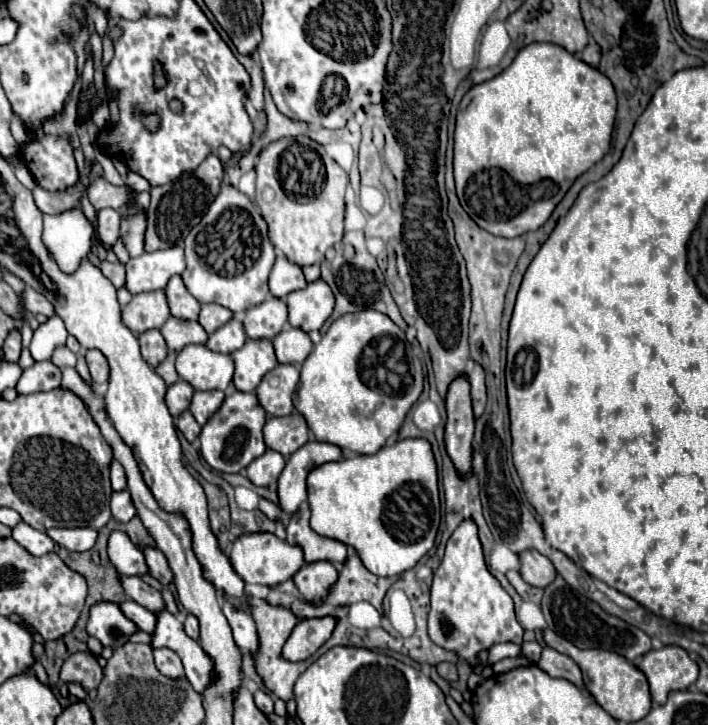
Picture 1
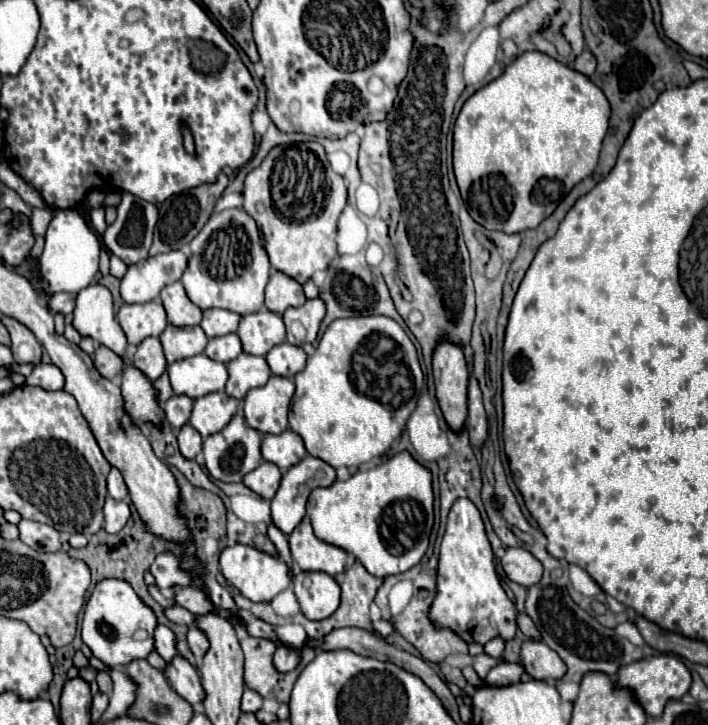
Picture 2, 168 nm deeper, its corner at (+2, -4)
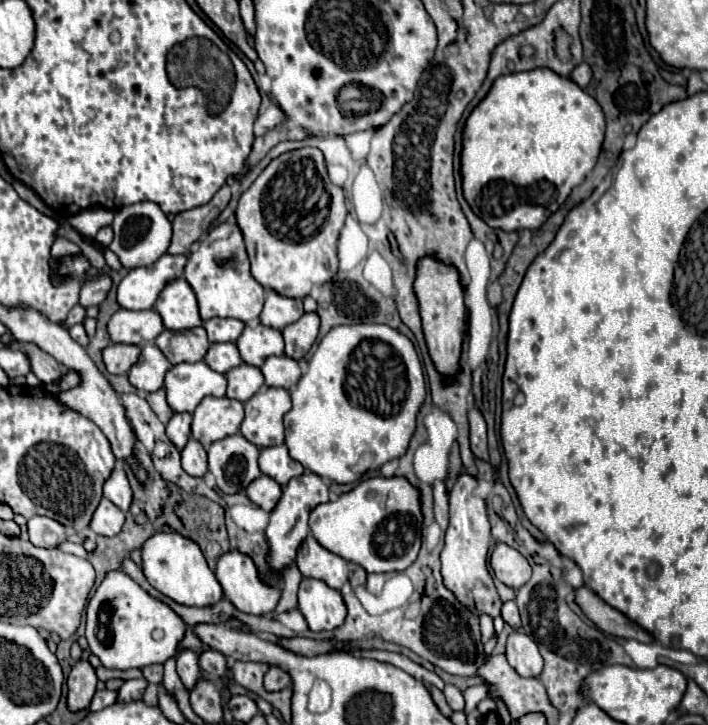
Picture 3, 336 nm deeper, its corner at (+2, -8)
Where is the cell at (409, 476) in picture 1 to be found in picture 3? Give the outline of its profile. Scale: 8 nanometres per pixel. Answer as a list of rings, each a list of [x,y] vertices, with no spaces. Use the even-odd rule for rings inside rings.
[[[369,477],[355,489],[339,495],[335,501],[317,505],[309,515],[309,527],[315,539],[331,553],[361,565],[367,573],[391,573],[405,571],[419,555],[423,513],[421,513],[421,491],[409,483],[407,477]]]

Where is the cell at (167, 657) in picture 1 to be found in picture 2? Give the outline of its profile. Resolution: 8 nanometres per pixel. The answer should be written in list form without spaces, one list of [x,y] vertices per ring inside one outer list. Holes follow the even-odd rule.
[[[177,655],[171,663],[167,663],[165,677],[171,687],[191,705],[199,705],[205,699],[205,689],[201,687],[199,671],[181,655]]]

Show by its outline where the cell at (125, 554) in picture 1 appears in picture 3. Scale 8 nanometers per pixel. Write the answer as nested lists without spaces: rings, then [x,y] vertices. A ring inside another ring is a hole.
[[[157,533],[145,541],[141,555],[143,555],[143,573],[147,581],[173,601],[193,607],[209,607],[221,601],[223,589],[215,573],[207,567],[201,549],[191,539],[185,539],[179,533]]]

